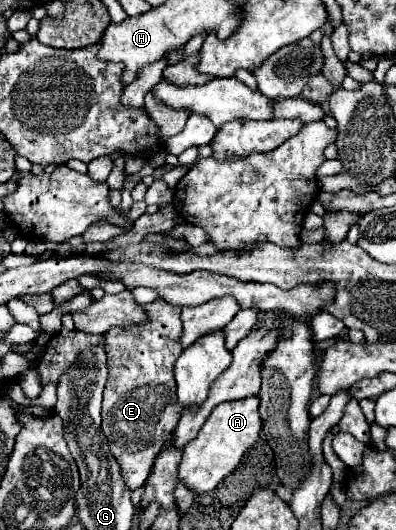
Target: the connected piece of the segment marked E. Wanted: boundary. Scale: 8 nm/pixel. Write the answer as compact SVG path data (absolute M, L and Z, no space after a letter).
M158 299L144 305L144 311L148 311L150 319L142 325L112 327L104 335L110 371L104 387L102 431L130 491L146 483L156 455L172 439L172 431L182 415L174 383L174 361L182 353L180 307Z

